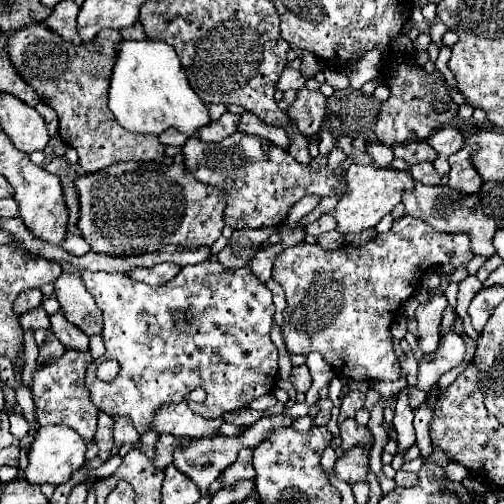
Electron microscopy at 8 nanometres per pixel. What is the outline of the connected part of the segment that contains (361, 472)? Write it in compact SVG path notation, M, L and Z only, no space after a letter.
M355 446L351 450L345 450L333 466L335 476L339 480L347 482L349 486L353 486L357 482L365 482L367 470L369 470L369 452L365 452L363 446Z

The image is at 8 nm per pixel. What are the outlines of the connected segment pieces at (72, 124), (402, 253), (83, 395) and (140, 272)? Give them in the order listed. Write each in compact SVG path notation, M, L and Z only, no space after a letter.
M31 24L31 26L15 30L9 36L7 46L5 46L17 74L35 90L35 94L45 104L49 104L57 112L59 136L65 140L67 146L77 150L79 166L83 172L97 172L125 160L157 160L165 152L165 144L159 142L157 134L127 132L123 126L117 124L117 120L111 116L111 110L105 106L107 104L107 76L111 76L111 56L115 56L115 44L119 44L119 40L121 40L119 32L107 28L97 34L97 42L93 40L93 48L85 48L85 46L75 46L63 40L57 32L53 32L45 24Z
M411 216L395 220L389 232L377 234L377 238L365 246L343 244L337 250L329 250L303 242L287 248L273 264L273 280L283 286L287 298L287 308L283 310L285 324L281 326L285 346L293 354L321 352L337 374L353 380L399 380L399 360L393 352L389 332L397 308L403 300L413 296L419 278L431 266L453 262L455 268L465 268L471 258L471 240L467 234L435 232L429 224Z
M67 350L61 358L57 360L47 360L39 364L39 368L33 374L33 384L31 384L31 394L33 402L37 406L37 420L41 426L49 424L63 424L81 434L85 442L93 440L95 428L97 428L97 408L91 404L89 392L83 384L85 380L85 370L93 362L91 352L79 352L79 350Z
M165 262L165 264L153 266L153 268L137 268L137 270L131 270L127 276L131 276L133 280L139 280L139 282L145 282L149 286L161 286L161 284L169 282L171 278L175 278L179 274L179 270L181 270L179 264Z

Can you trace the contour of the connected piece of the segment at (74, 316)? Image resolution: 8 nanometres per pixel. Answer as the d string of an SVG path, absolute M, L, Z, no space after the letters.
M63 272L55 282L55 298L59 300L65 316L79 326L85 334L99 334L103 330L101 312L87 292L79 272Z

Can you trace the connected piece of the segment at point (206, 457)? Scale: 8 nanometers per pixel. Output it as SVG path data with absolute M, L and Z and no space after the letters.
M279 414L279 416L271 416L271 418L261 418L257 420L253 426L249 426L243 434L239 436L233 436L233 438L227 438L227 436L217 436L217 438L193 438L193 442L185 448L177 448L175 450L175 468L179 472L183 472L189 480L193 480L199 490L201 490L201 496L207 496L207 490L211 486L211 482L229 466L235 462L237 458L237 452L241 448L255 448L255 444L259 444L259 440L263 440L263 436L267 436L267 432L271 432L271 428L277 428L277 426L291 426L291 418Z

